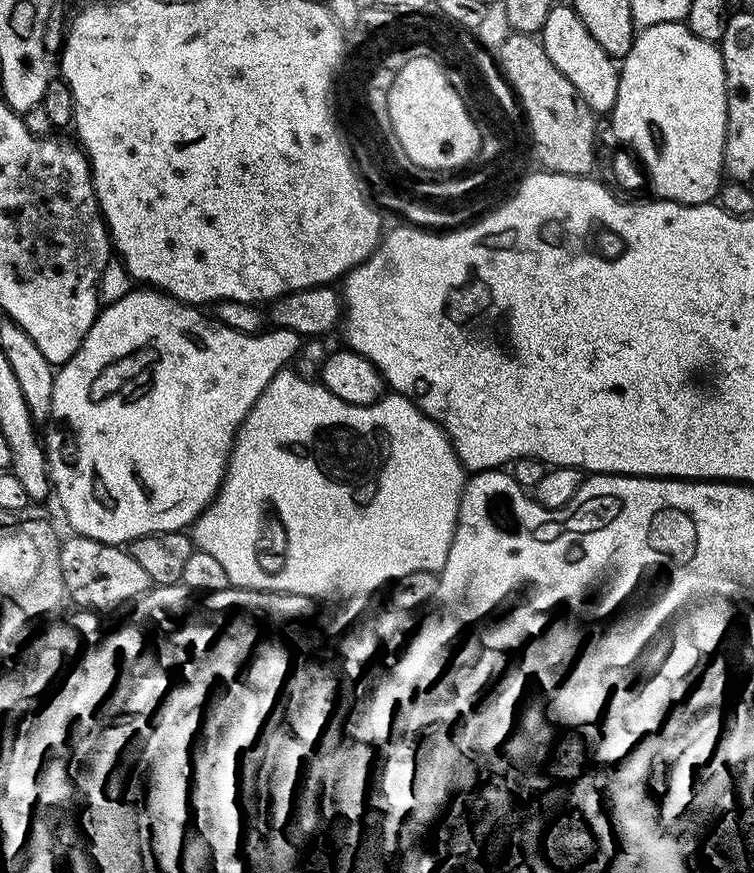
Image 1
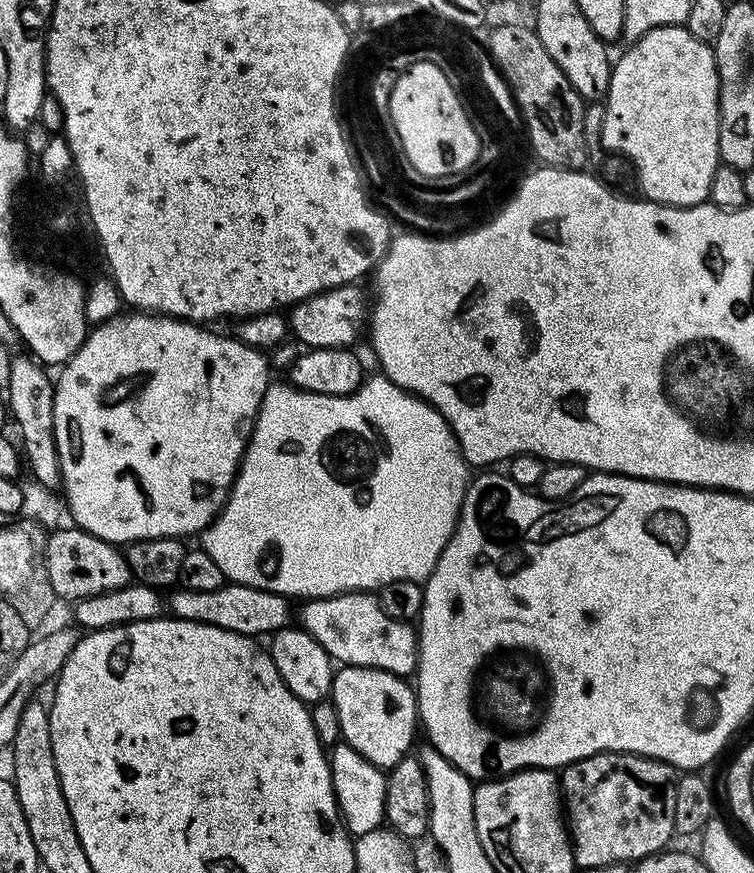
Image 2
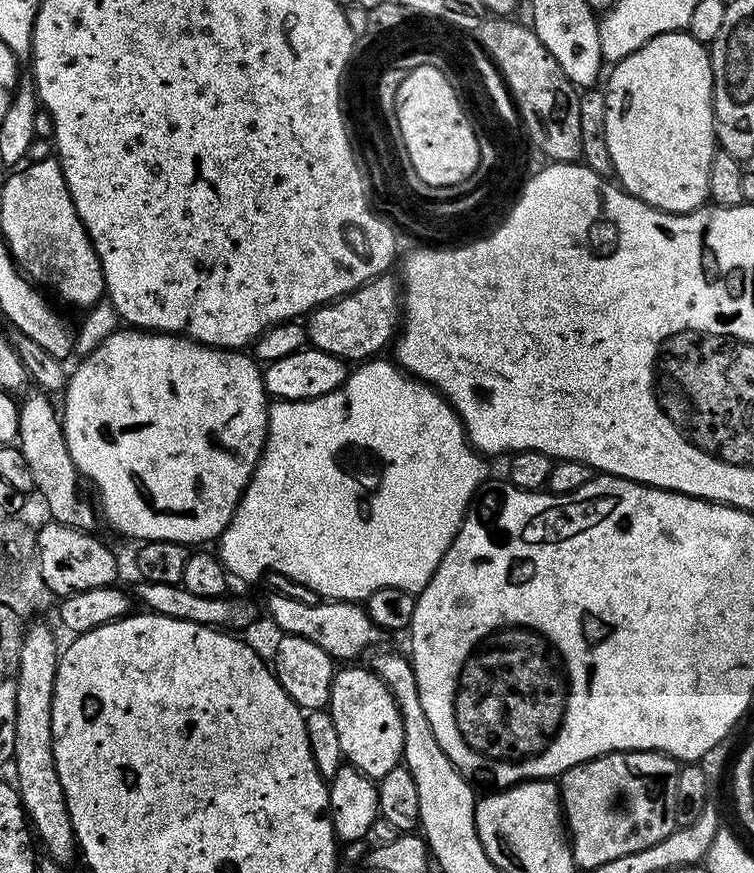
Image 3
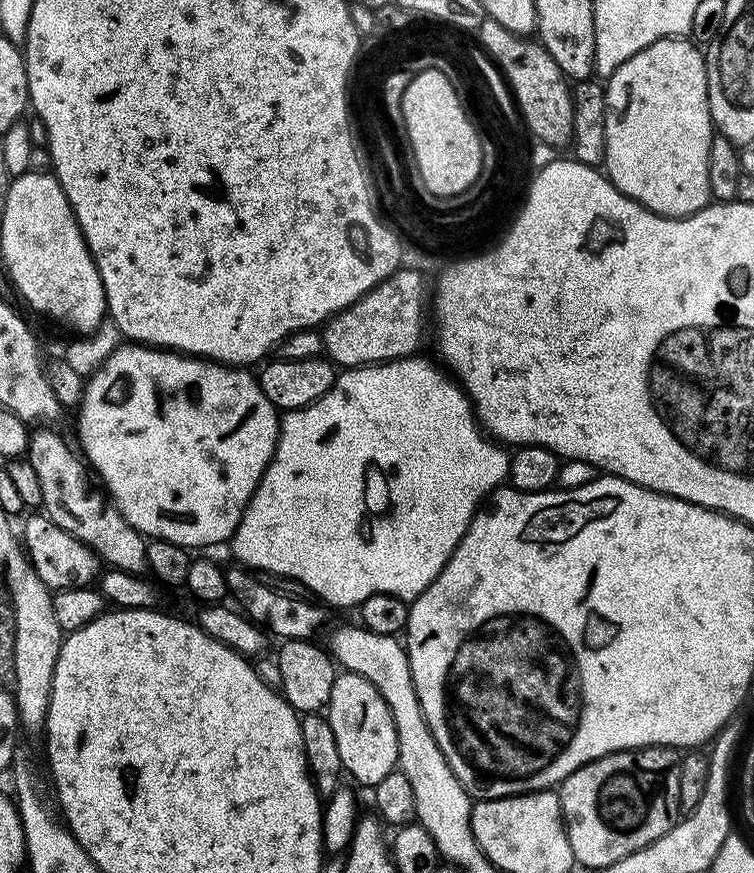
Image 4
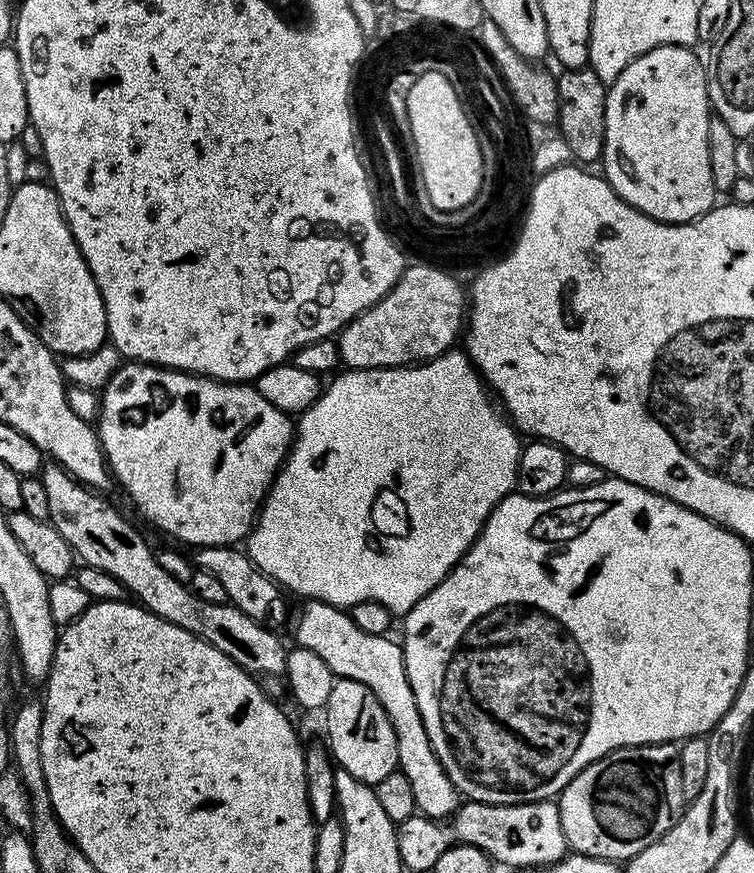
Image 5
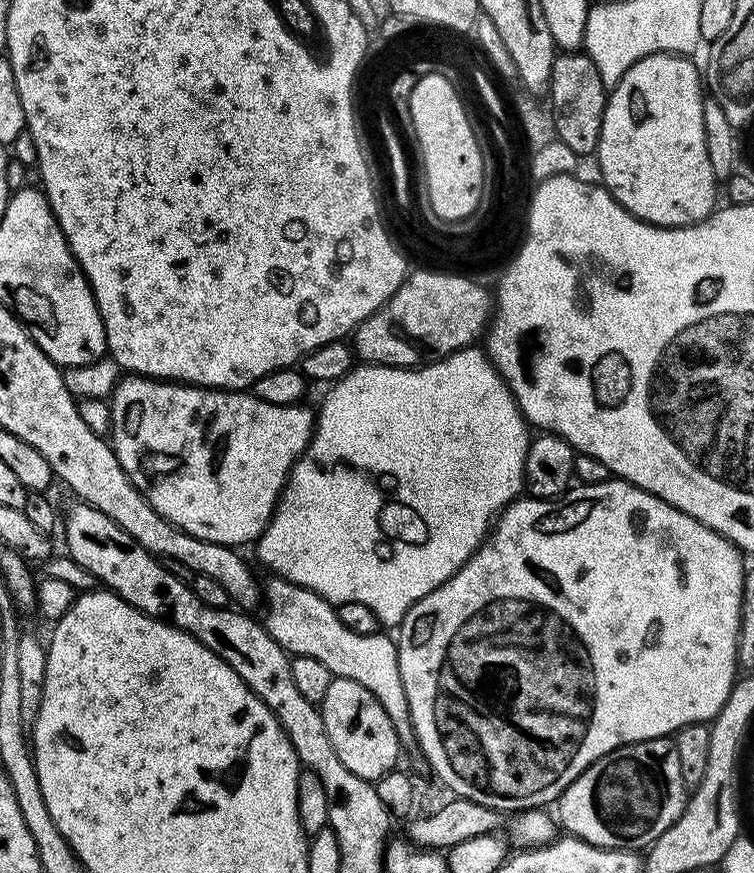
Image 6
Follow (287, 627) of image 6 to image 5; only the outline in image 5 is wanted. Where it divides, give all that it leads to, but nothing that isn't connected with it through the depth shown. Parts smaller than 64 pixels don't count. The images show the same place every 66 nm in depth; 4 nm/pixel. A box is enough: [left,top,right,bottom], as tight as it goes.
[295,600,458,818]

